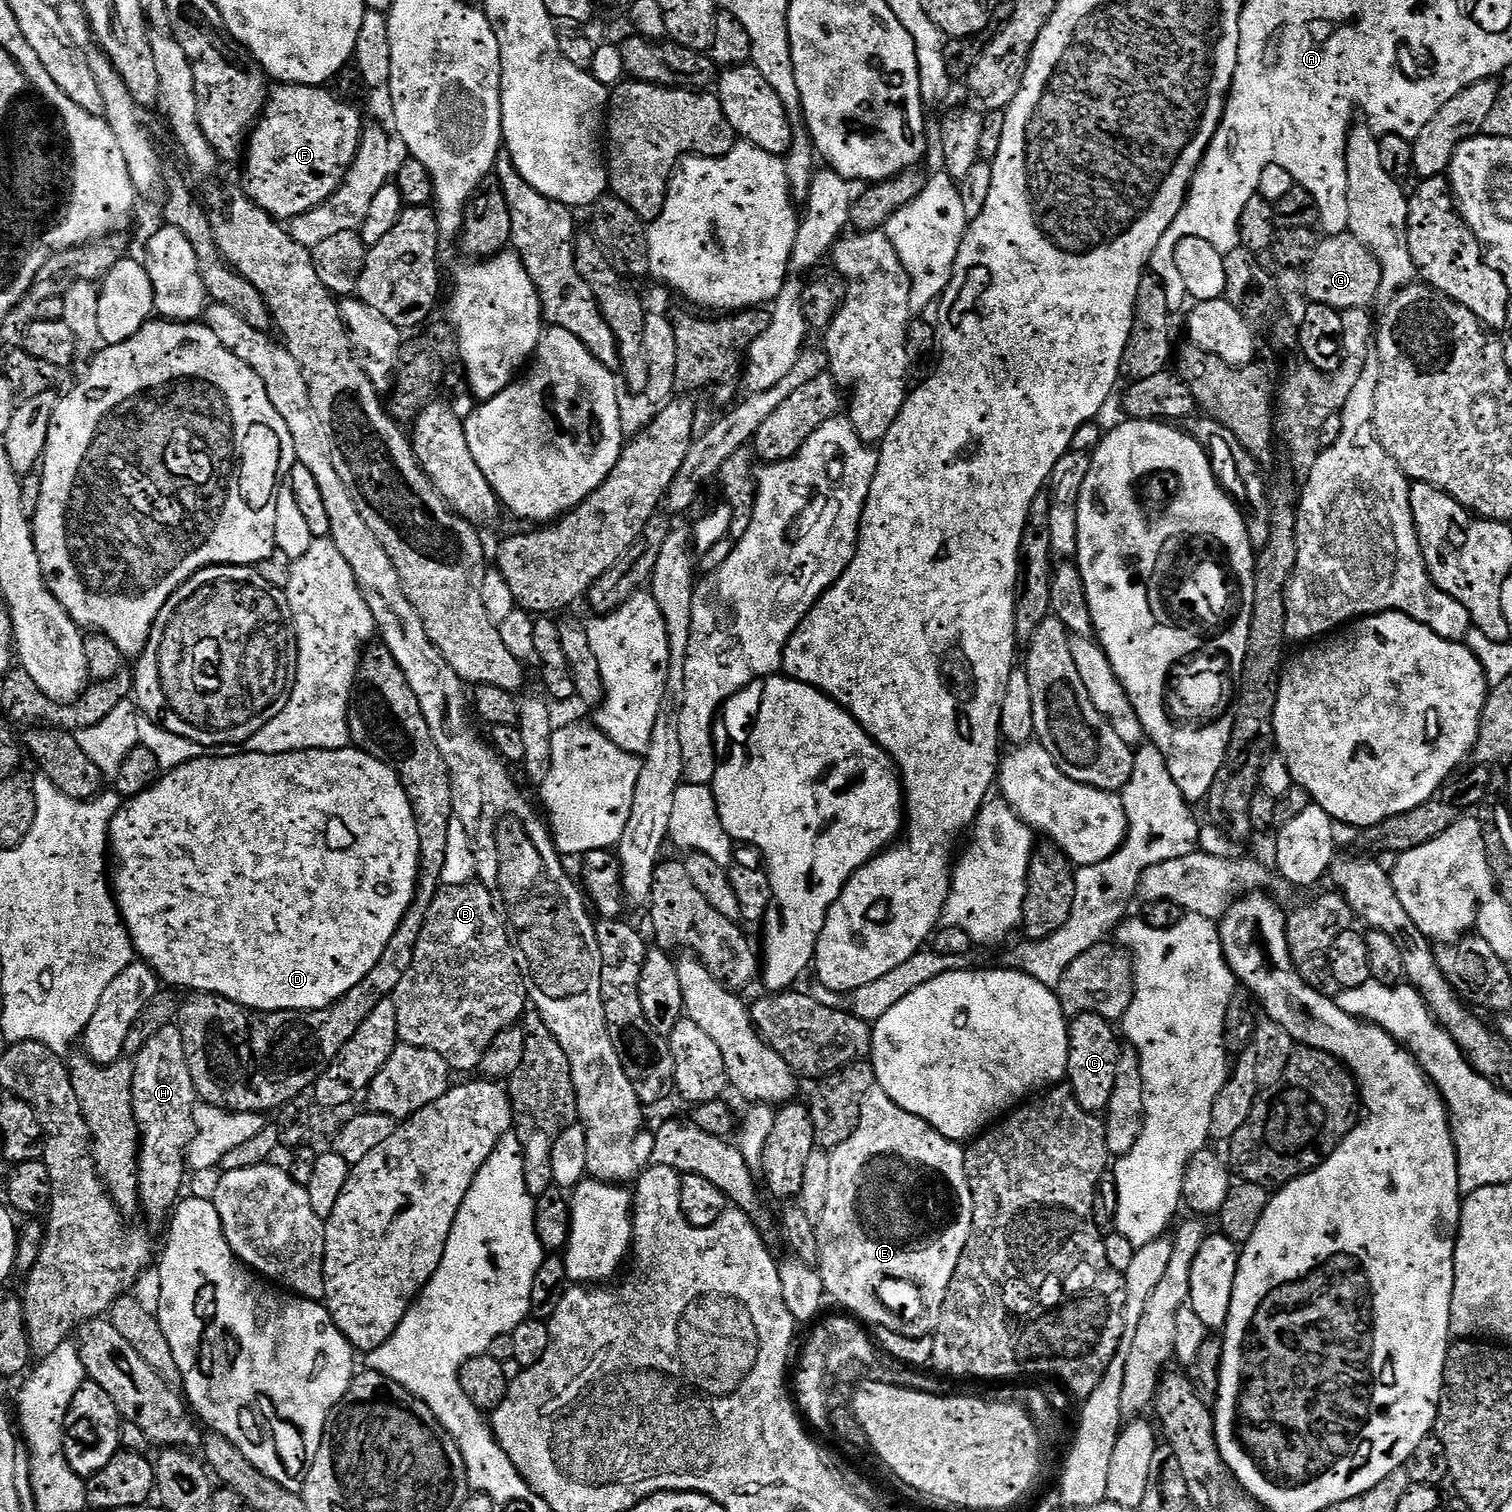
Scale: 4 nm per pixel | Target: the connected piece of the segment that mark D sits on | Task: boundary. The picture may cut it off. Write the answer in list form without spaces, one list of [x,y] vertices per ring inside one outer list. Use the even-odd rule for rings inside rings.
[[[355,746],[286,754],[237,752],[237,756],[205,754],[197,760],[169,768],[155,786],[121,803],[108,827],[110,860],[114,865],[110,887],[116,897],[116,907],[128,928],[135,955],[153,968],[165,985],[176,990],[192,988],[188,990],[193,993],[212,992],[255,1012],[322,1010],[341,1000],[366,978],[366,974],[370,974],[370,970],[374,970],[378,958],[382,958],[382,950],[386,950],[386,942],[394,938],[406,910],[416,897],[420,851],[410,797],[393,768]]]

